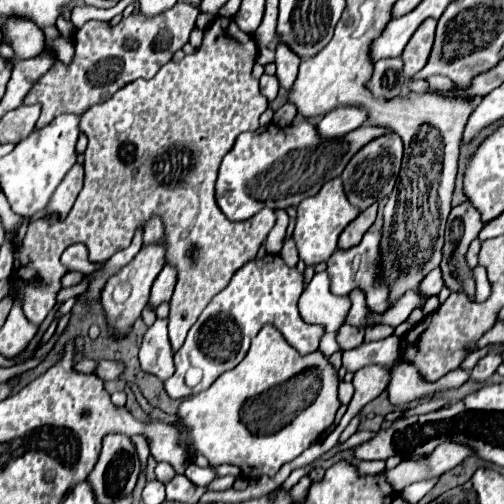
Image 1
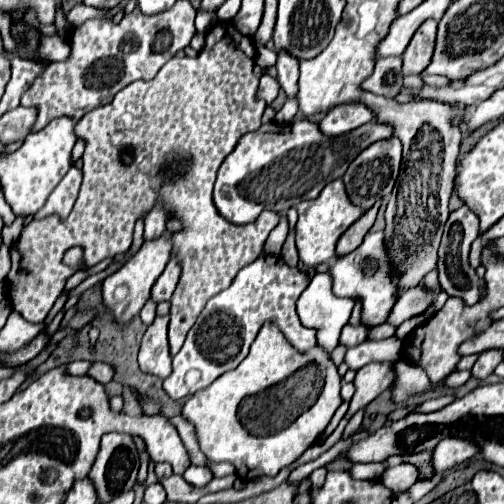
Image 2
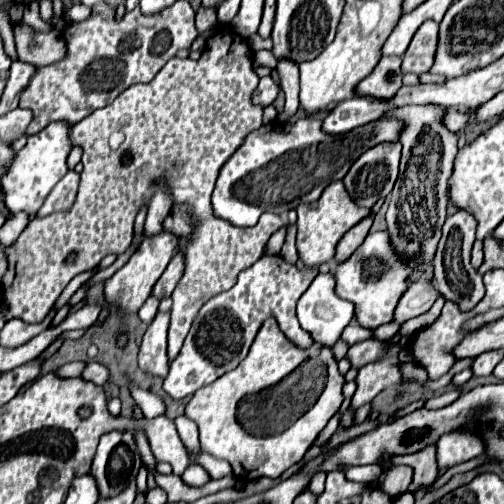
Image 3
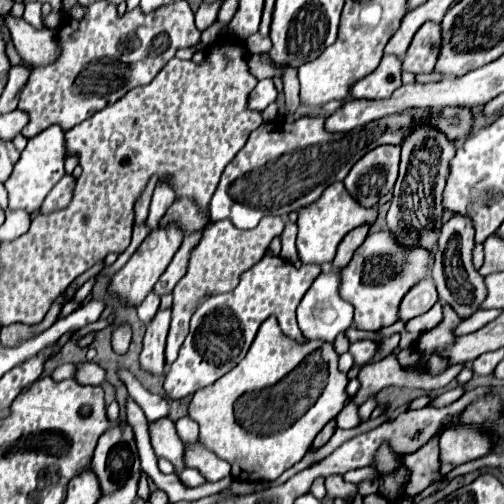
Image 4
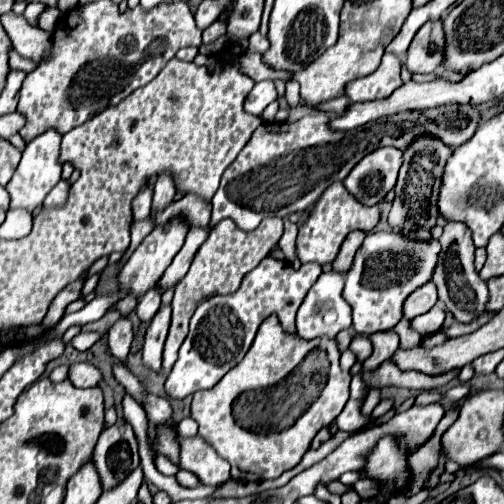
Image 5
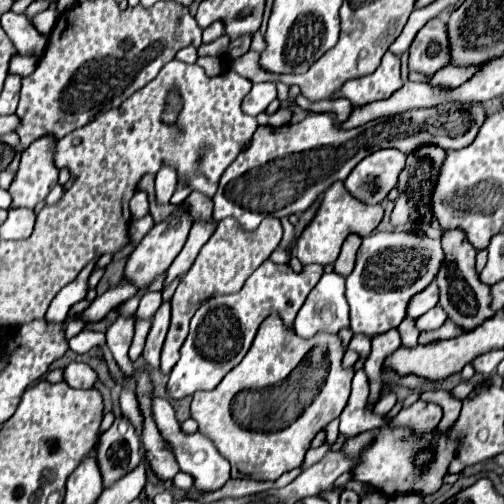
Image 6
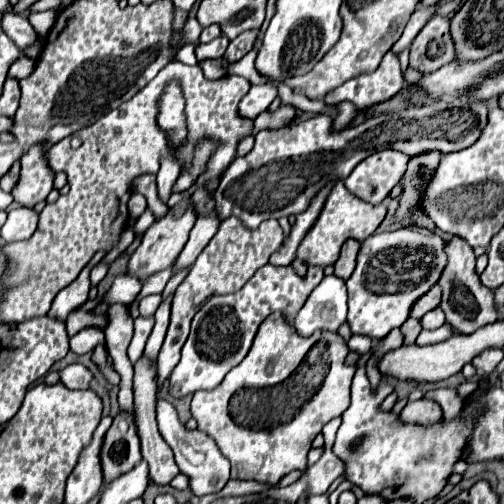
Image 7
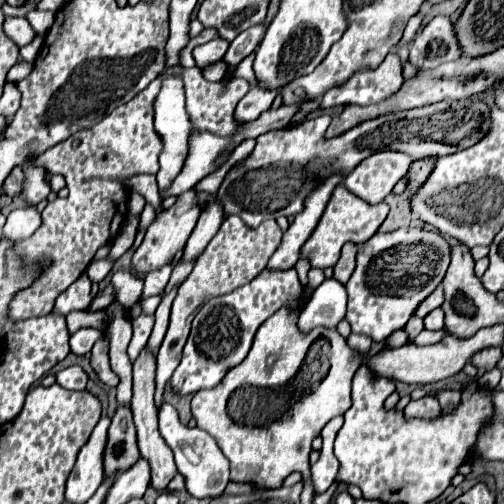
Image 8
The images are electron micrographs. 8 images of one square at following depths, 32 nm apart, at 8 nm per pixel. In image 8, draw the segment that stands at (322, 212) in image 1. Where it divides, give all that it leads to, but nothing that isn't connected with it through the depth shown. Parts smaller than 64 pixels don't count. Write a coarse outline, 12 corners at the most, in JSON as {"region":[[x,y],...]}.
{"region":[[344,184],[302,250],[332,268],[346,242],[372,238],[390,206],[352,196]]}

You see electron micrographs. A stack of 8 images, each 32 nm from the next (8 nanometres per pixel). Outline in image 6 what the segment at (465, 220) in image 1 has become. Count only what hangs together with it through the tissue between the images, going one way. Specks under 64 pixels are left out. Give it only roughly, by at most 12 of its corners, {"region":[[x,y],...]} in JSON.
{"region":[[444,232],[440,306],[462,330],[496,314],[462,232]]}

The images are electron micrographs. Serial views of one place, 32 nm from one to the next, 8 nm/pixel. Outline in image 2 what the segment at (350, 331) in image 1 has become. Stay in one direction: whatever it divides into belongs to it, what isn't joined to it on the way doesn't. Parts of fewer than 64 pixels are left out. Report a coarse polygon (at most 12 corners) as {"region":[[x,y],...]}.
{"region":[[346,324],[339,343],[350,348],[365,341],[368,328]]}

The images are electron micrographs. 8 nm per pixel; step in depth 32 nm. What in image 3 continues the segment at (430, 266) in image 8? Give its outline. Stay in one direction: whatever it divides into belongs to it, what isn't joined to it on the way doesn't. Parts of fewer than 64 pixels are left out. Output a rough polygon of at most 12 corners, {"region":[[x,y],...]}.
{"region":[[388,232],[334,268],[336,294],[374,330],[394,320],[416,268]]}

